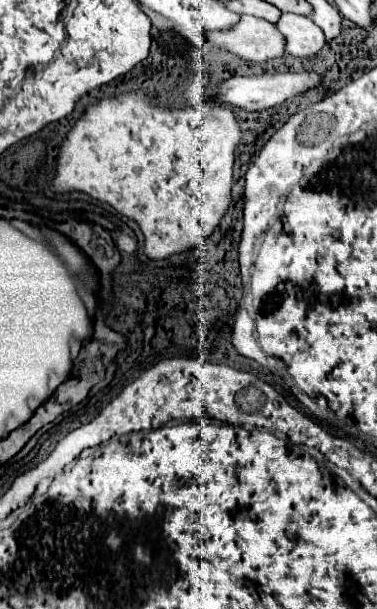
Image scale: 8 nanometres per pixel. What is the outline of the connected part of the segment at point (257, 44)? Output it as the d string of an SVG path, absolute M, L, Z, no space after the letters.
M241 16L241 22L225 32L207 32L211 44L225 48L251 62L267 62L285 54L285 38L277 26L255 16Z

